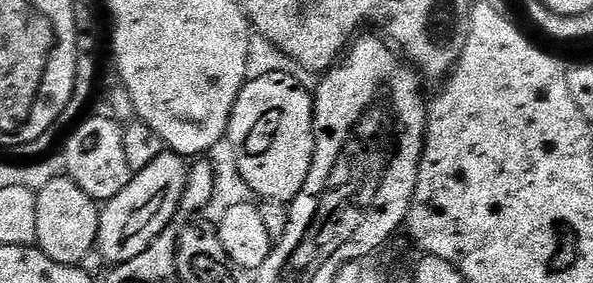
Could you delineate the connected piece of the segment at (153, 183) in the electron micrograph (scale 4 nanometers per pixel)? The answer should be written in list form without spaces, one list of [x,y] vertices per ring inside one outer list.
[[[176,153],[155,157],[147,169],[136,172],[128,185],[100,208],[96,250],[99,255],[101,251],[109,265],[139,257],[139,253],[146,251],[171,226],[173,218],[179,215],[181,199],[189,184],[189,168],[190,164]]]

